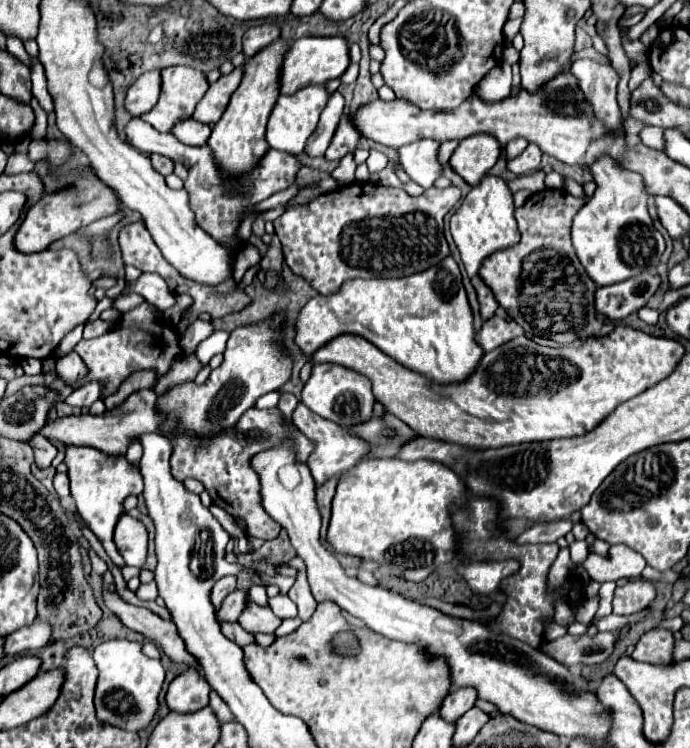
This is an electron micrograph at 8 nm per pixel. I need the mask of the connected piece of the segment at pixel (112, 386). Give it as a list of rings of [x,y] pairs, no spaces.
[[[143,302],[141,306],[123,314],[121,322],[115,326],[115,332],[107,332],[93,340],[81,340],[75,346],[75,352],[87,364],[89,374],[85,380],[75,384],[73,388],[85,384],[87,380],[101,380],[105,384],[105,394],[103,394],[103,398],[105,398],[105,396],[113,394],[119,388],[119,384],[135,370],[155,368],[159,376],[165,374],[169,370],[171,360],[181,354],[181,348],[179,348],[177,332],[167,322],[163,322],[161,318],[155,316],[149,302]]]

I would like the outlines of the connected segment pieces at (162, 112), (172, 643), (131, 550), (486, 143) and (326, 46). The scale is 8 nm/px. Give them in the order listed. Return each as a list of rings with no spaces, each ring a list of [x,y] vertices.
[[[187,66],[163,68],[159,102],[145,112],[141,120],[149,122],[159,132],[169,132],[179,118],[193,114],[207,88],[209,84],[201,70]]]
[[[103,588],[103,602],[127,628],[155,642],[163,650],[163,654],[169,656],[169,660],[183,662],[189,668],[199,670],[197,658],[193,658],[187,652],[183,638],[177,634],[177,626],[173,626],[171,620],[163,620],[147,608],[139,608],[139,606],[125,602],[117,592],[111,592],[109,588]]]
[[[127,512],[121,514],[113,540],[127,566],[143,568],[147,560],[147,528],[141,520],[129,516]]]
[[[475,134],[459,142],[449,164],[469,184],[477,186],[479,180],[495,166],[501,146],[489,134]]]
[[[301,38],[295,40],[283,56],[281,74],[279,74],[279,92],[295,94],[297,90],[309,84],[325,84],[333,78],[339,78],[349,66],[349,46],[343,38]]]

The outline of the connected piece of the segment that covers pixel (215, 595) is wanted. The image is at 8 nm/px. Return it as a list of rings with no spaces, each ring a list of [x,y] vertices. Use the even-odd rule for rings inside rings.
[[[225,576],[225,578],[219,578],[211,590],[211,600],[215,604],[215,608],[219,608],[221,600],[231,594],[235,590],[235,584],[237,584],[237,578],[235,576]]]

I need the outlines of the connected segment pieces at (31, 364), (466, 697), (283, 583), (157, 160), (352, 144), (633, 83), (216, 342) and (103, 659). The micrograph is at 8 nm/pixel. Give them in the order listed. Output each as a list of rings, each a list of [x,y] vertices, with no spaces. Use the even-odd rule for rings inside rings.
[[[24,358],[21,360],[21,366],[25,374],[40,374],[43,368],[42,360],[35,358]]]
[[[473,688],[453,690],[449,696],[445,696],[437,714],[447,722],[457,722],[457,718],[461,718],[469,708],[473,708],[475,700],[477,700],[477,692]]]
[[[259,573],[259,576],[263,580],[266,586],[276,584],[280,588],[280,594],[287,595],[288,591],[295,582],[294,577],[277,575],[276,577],[269,577],[267,575]]]
[[[153,154],[153,156],[149,156],[149,158],[151,158],[151,164],[153,164],[153,168],[155,168],[159,174],[167,176],[167,174],[171,174],[171,172],[173,172],[173,162],[171,162],[169,158],[165,158],[165,156],[159,156],[159,154]]]
[[[343,116],[337,130],[335,130],[335,134],[333,134],[333,140],[331,140],[325,156],[329,160],[343,158],[345,154],[349,154],[349,152],[353,152],[357,148],[357,140],[359,140],[359,132],[355,130],[349,116]]]
[[[643,62],[643,64],[635,64],[633,70],[631,70],[629,90],[635,90],[635,88],[641,84],[641,80],[645,80],[645,78],[649,78],[649,76],[651,76],[651,68],[649,68],[647,62]]]
[[[215,330],[209,338],[205,338],[205,340],[195,348],[195,356],[197,356],[197,360],[203,362],[203,364],[207,364],[215,354],[219,354],[219,352],[225,350],[227,338],[229,338],[227,332],[223,332],[223,330]]]
[[[109,640],[93,650],[93,660],[99,668],[95,688],[95,710],[97,716],[113,726],[137,732],[145,728],[157,712],[157,696],[161,692],[165,670],[159,660],[151,660],[141,654],[139,642]]]

